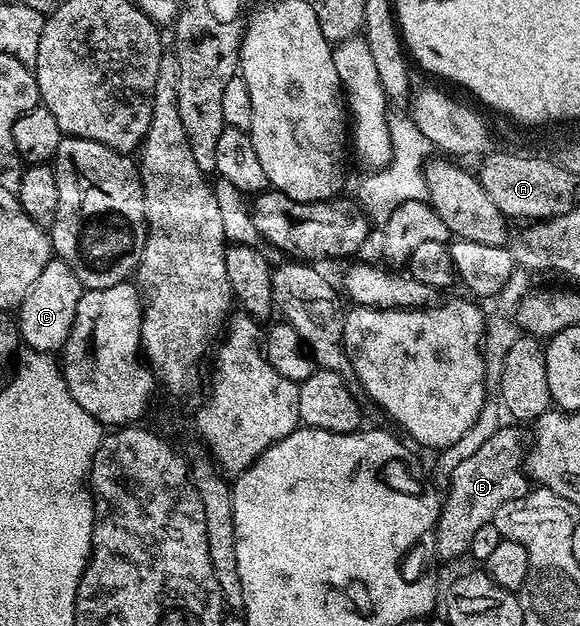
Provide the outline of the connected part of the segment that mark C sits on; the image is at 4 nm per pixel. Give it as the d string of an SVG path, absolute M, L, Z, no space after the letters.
M50 258L47 266L43 266L43 274L35 278L23 302L16 309L20 343L25 348L34 348L36 352L60 353L71 334L71 326L75 322L75 306L79 306L82 291L79 278L75 278L75 270L71 270L67 262Z

